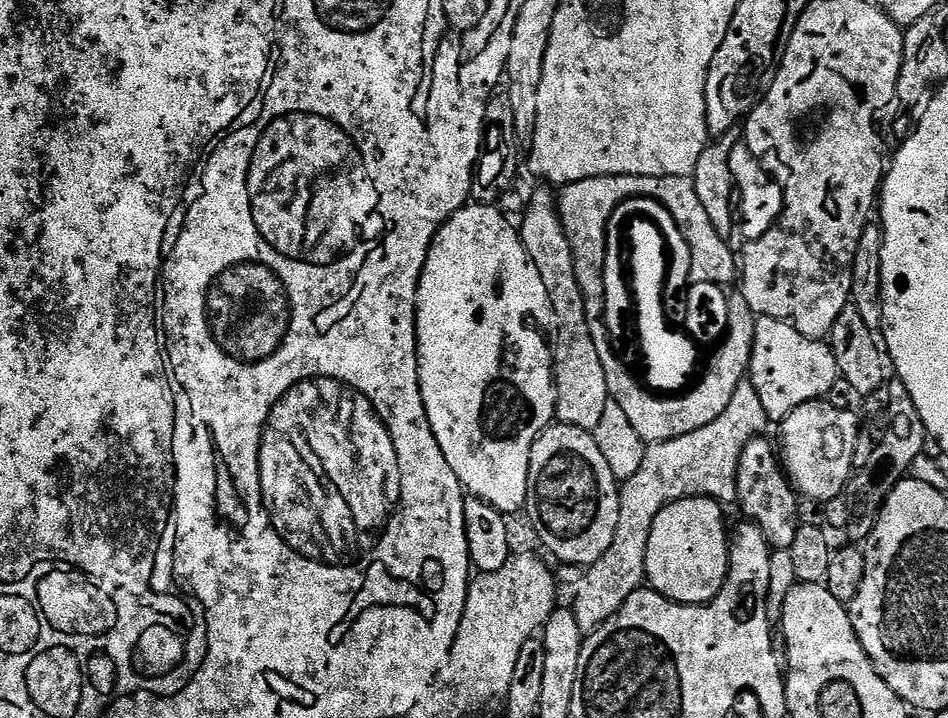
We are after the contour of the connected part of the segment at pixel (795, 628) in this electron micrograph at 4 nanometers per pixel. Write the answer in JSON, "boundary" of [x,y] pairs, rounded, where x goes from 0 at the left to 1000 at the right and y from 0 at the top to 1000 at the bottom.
{"boundary":[[[842,811],[829,827],[822,873],[827,875],[830,933],[840,932],[852,942],[852,925],[907,925],[909,900],[899,876],[891,843],[865,811]]]}

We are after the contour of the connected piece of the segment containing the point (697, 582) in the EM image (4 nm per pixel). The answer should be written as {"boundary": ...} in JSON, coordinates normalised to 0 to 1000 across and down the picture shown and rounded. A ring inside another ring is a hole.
{"boundary":[[[745,691],[704,702],[690,721],[681,766],[682,812],[712,841],[746,844],[764,819],[768,799],[769,742],[764,738],[764,713]]]}

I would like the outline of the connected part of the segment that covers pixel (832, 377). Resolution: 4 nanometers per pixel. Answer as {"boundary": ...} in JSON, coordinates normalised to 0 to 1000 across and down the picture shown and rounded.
{"boundary":[[[804,440],[797,447],[797,464],[793,472],[791,528],[795,543],[800,543],[800,554],[804,554],[804,571],[808,571],[811,586],[825,588],[842,565],[872,553],[872,546],[884,535],[882,500],[877,483],[869,474],[855,474],[842,465],[842,460],[838,460],[834,451]]]}

